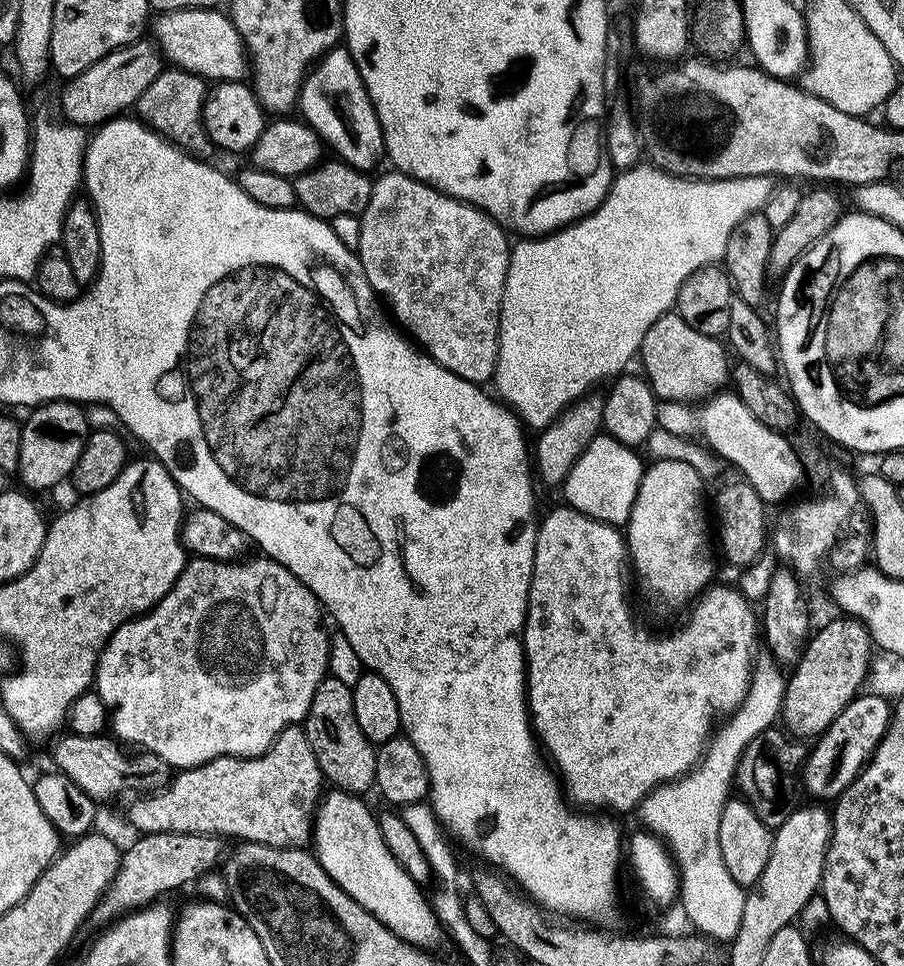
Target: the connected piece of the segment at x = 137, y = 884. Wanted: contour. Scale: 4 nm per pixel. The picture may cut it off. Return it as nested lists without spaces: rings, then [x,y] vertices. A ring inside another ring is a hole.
[[[149,832],[135,838],[137,840],[128,849],[123,849],[114,878],[87,916],[87,923],[92,923],[96,930],[103,930],[121,916],[159,901],[175,888],[184,888],[187,884],[194,883],[199,876],[204,876],[215,868],[217,871],[226,856],[225,841],[219,836],[189,832]]]

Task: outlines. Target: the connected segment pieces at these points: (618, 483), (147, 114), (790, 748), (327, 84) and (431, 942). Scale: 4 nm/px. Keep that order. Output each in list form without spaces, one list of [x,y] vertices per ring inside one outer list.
[[[601,434],[582,450],[574,462],[570,474],[564,479],[562,493],[567,507],[586,514],[592,520],[600,520],[613,526],[627,525],[638,486],[644,477],[645,461],[640,461],[641,453],[618,442],[613,436]]]
[[[168,66],[146,86],[142,98],[138,98],[134,109],[135,115],[143,120],[149,128],[155,130],[176,147],[180,148],[196,160],[211,161],[214,145],[204,129],[202,110],[204,99],[208,97],[209,85],[204,77],[192,72],[184,72],[181,68]]]
[[[780,726],[762,730],[762,734],[751,740],[746,750],[742,750],[736,767],[734,788],[747,800],[758,818],[762,818],[767,828],[780,828],[782,822],[786,822],[786,818],[790,818],[790,814],[794,814],[801,807],[802,769],[809,751],[809,745],[803,739],[793,738]]]
[[[347,47],[331,48],[312,65],[304,83],[300,85],[298,112],[304,123],[309,124],[344,163],[372,170],[380,159],[385,159],[384,135],[378,114]]]
[[[332,790],[329,793],[329,796],[327,793],[321,799],[314,813],[310,840],[313,845],[316,843],[314,855],[317,862],[326,870],[326,874],[330,874],[330,878],[338,887],[346,890],[346,894],[350,894],[350,898],[354,898],[354,902],[358,902],[358,906],[362,906],[370,914],[374,914],[374,918],[378,918],[378,922],[382,922],[394,934],[398,934],[398,938],[402,938],[418,948],[436,950],[440,939],[445,939],[446,936],[437,909],[435,907],[432,909],[428,905],[421,885],[416,884],[414,878],[410,878],[410,874],[406,874],[406,870],[402,870],[398,858],[394,858],[394,854],[390,854],[386,842],[382,842],[382,830],[377,815],[374,812],[372,814],[371,810],[360,801],[363,799],[359,795],[339,790]]]

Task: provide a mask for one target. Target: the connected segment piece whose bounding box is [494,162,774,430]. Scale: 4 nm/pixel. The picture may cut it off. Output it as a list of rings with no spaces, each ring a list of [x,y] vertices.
[[[651,162],[637,163],[634,168],[625,168],[613,179],[608,187],[608,196],[594,209],[589,216],[583,216],[580,220],[561,228],[558,232],[550,232],[546,236],[533,236],[521,239],[521,244],[513,243],[510,251],[512,257],[508,263],[506,274],[506,286],[504,297],[500,307],[500,345],[498,346],[498,358],[496,359],[496,384],[495,395],[507,407],[511,408],[521,421],[529,429],[539,430],[545,428],[550,421],[556,419],[571,406],[574,401],[582,396],[587,396],[593,391],[595,384],[611,381],[621,375],[624,368],[631,360],[637,359],[642,338],[646,338],[646,330],[658,322],[668,312],[673,311],[678,298],[678,290],[682,290],[682,282],[694,274],[694,270],[704,268],[708,264],[719,265],[724,259],[726,250],[726,238],[730,238],[730,230],[742,222],[752,212],[758,212],[773,194],[774,180],[771,176],[743,176],[742,178],[730,178],[729,180],[698,180],[683,176],[672,176],[663,172],[661,168],[655,168]]]

